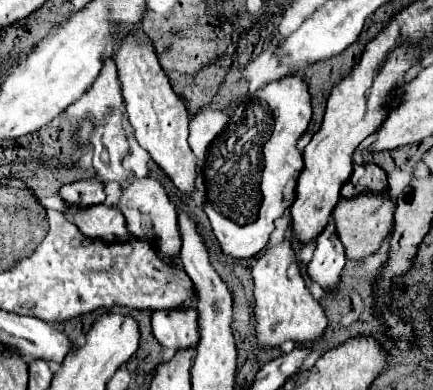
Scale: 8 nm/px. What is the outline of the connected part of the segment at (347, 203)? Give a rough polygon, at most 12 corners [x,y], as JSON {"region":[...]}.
{"region":[[386,196],[342,198],[332,212],[348,260],[380,248],[392,228]]}

